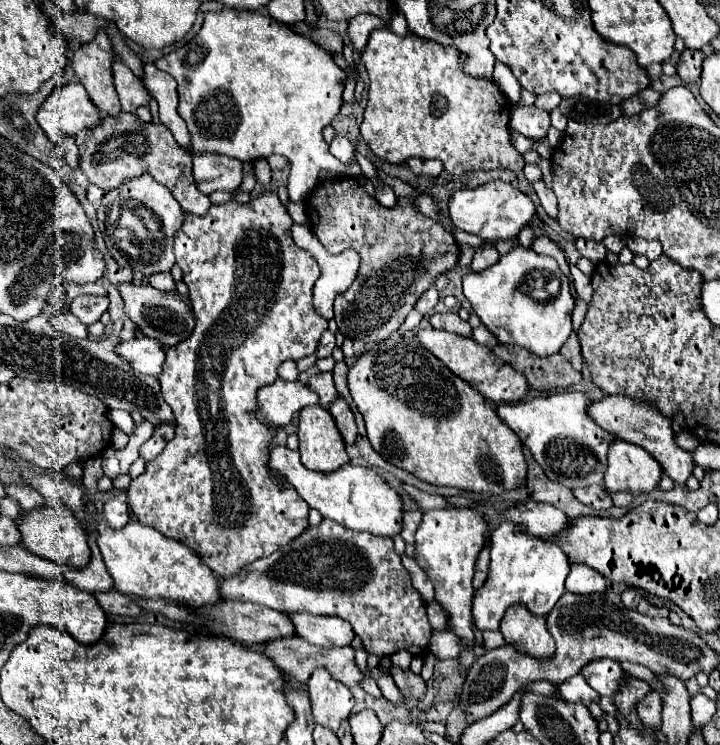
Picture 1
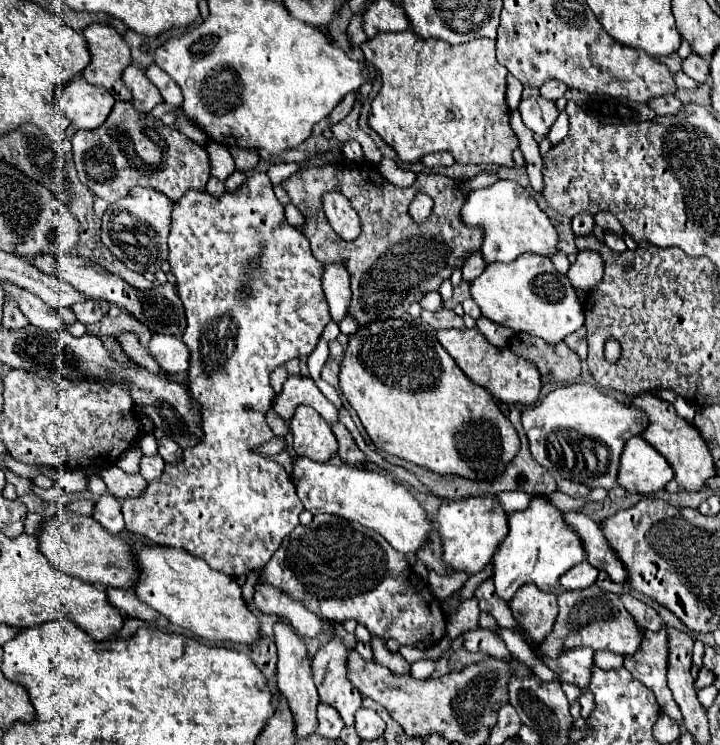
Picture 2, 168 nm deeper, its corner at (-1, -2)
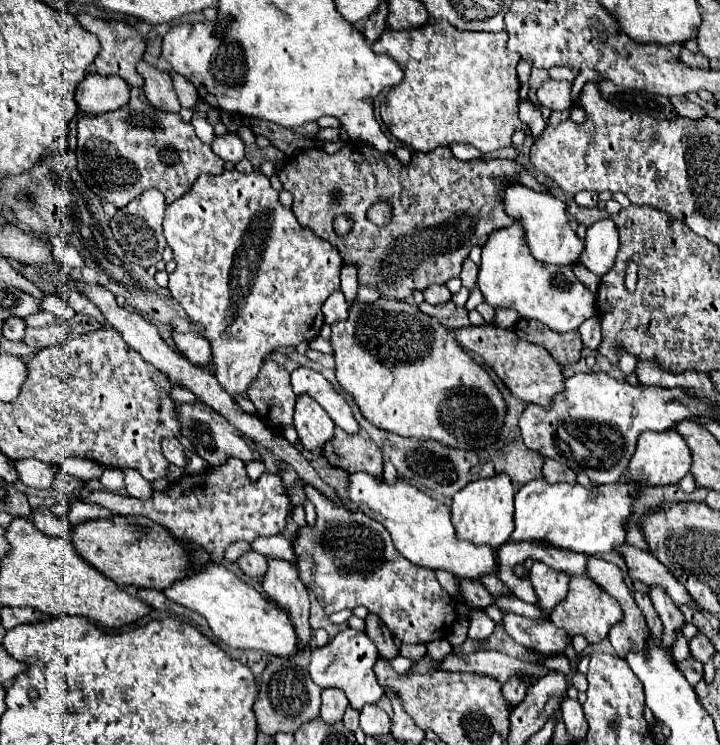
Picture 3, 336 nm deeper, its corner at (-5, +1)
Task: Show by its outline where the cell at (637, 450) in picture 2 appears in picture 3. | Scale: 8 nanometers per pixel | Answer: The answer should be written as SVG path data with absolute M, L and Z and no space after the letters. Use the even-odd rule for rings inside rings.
M648 431L648 433L640 435L636 455L630 459L628 471L636 483L656 487L656 485L678 483L690 471L690 467L692 467L692 455L690 455L686 441L682 439L682 435L678 435L676 431L666 431L666 435L654 435Z

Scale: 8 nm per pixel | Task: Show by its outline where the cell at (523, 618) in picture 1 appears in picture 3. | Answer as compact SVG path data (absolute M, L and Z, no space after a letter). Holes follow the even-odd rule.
M534 561L530 569L530 581L538 593L538 607L542 607L544 611L552 611L554 603L566 597L570 575L564 571L556 571L542 561Z

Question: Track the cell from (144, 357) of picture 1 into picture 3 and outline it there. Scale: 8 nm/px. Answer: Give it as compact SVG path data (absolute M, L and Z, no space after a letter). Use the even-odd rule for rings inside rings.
M174 333L178 351L194 365L208 365L212 361L212 347L200 333Z

